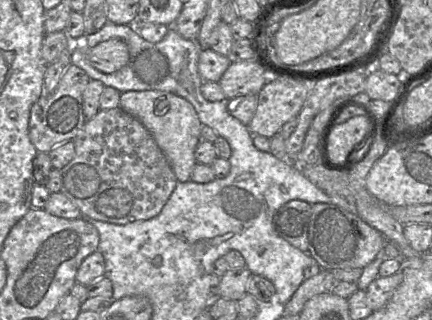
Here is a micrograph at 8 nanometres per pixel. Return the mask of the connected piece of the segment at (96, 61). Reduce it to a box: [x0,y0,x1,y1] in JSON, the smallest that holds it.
[85,38,130,74]

